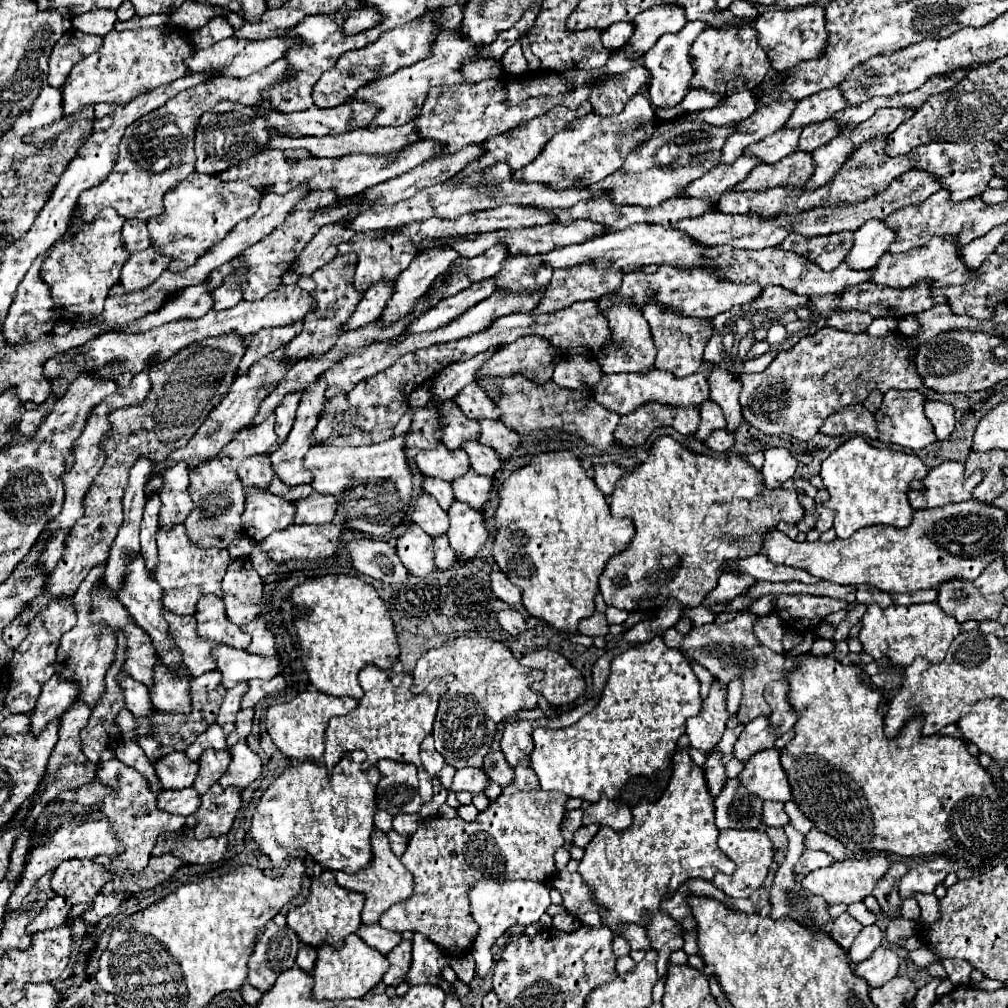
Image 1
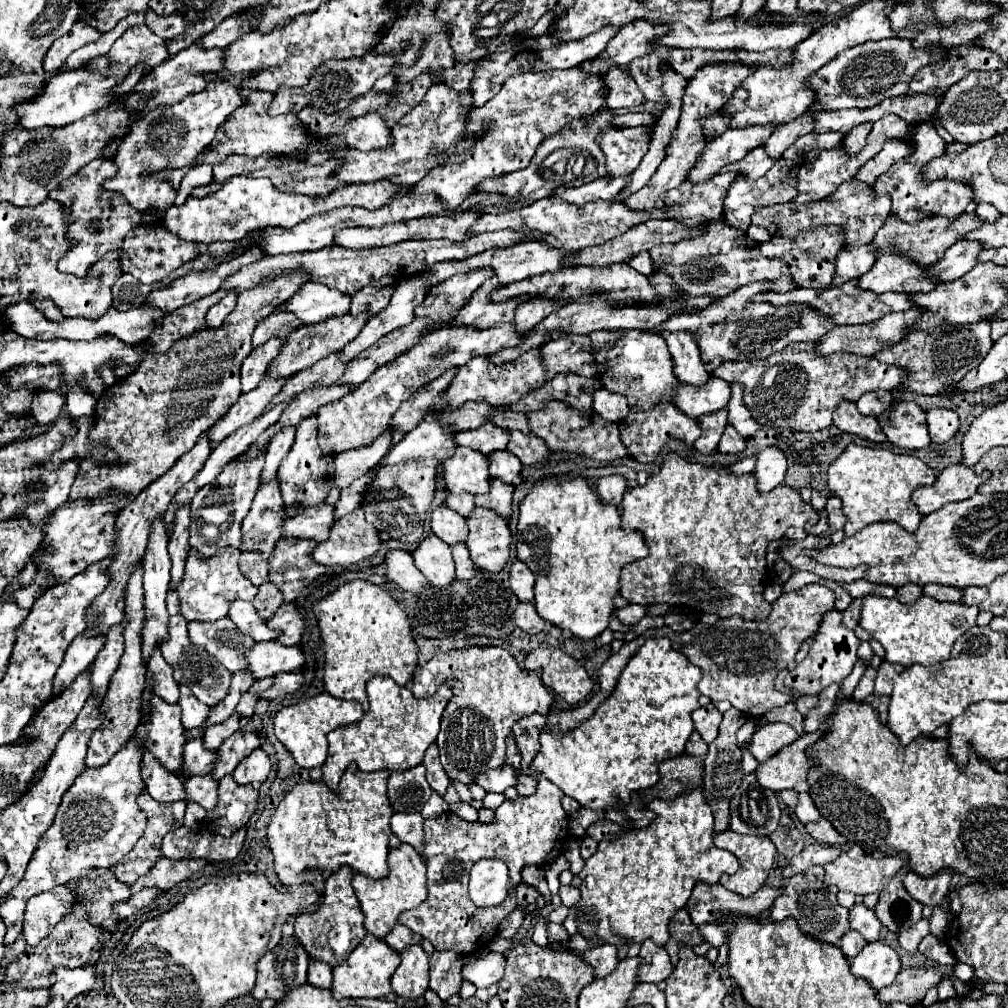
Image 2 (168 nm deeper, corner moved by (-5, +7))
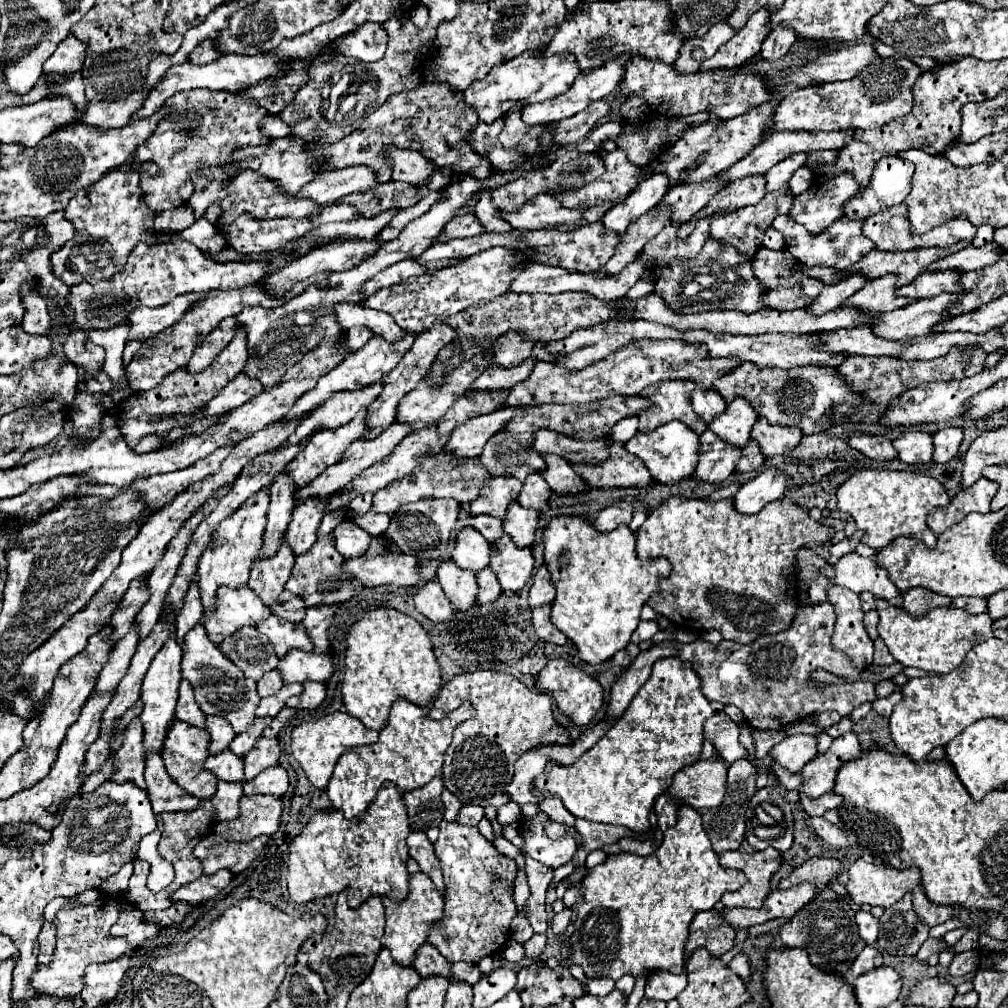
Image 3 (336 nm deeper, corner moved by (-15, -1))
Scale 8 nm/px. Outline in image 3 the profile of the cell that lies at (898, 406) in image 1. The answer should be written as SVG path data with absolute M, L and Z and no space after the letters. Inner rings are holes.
M907 430L893 440L899 460L907 464L925 464L933 456L933 436L921 430Z

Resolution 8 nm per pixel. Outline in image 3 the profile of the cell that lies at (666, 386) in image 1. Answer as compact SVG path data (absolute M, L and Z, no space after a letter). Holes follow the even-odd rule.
M735 398L733 402L727 404L727 410L719 414L719 418L713 418L707 424L707 428L729 444L745 446L747 440L751 438L749 434L755 420L757 414L755 410L751 410L751 404L745 398Z

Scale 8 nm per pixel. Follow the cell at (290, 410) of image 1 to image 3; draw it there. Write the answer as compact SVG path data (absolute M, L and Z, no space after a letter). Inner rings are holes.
M279 474L271 484L271 504L267 510L267 528L263 534L265 556L275 554L275 550L279 548L279 538L283 536L291 520L293 494L295 490L291 490L291 478L287 478L287 474Z

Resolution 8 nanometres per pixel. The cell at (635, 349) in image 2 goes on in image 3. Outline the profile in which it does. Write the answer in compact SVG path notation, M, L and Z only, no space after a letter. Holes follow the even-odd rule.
M661 380L653 386L647 386L639 392L639 396L649 398L651 406L639 412L639 430L653 430L659 424L667 424L671 420L679 420L701 434L707 426L703 418L699 418L691 410L691 390L695 382L691 380Z

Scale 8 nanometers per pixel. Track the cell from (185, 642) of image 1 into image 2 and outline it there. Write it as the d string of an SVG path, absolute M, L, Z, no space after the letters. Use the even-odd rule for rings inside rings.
M221 618L217 622L189 622L189 636L193 644L205 648L231 672L239 672L249 666L245 652L255 644L255 640L243 634L233 622L229 622L229 618Z

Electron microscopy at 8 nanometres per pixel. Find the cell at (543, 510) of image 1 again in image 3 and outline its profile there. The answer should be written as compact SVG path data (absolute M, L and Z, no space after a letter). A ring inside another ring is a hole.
M555 516L543 530L541 536L543 544L543 558L547 570L551 574L553 586L557 590L551 622L559 628L579 650L579 658L589 664L599 664L609 660L613 654L623 650L631 640L633 630L641 622L641 606L647 598L659 590L659 580L671 574L671 564L665 558L655 560L641 560L635 552L635 534L629 526L621 524L611 532L599 532L593 522L583 516Z

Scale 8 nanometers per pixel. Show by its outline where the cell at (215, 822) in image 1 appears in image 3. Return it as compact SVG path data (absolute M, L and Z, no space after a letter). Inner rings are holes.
M243 796L239 802L239 818L231 822L217 822L215 834L231 842L247 842L257 836L271 836L279 828L281 800L275 796Z

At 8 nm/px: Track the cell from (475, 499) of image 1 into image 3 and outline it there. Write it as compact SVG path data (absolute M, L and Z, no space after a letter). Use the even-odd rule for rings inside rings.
M511 502L511 508L507 508L503 518L503 530L513 538L517 546L531 546L537 530L537 518L537 510L527 510L517 502Z

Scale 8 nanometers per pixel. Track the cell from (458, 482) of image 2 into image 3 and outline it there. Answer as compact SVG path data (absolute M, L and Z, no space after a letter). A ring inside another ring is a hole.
M489 476L489 480L483 482L483 494L479 494L479 498L469 504L471 506L471 514L489 514L489 516L495 516L495 518L503 518L507 506L513 500L517 500L519 490L521 490L521 482L517 478L511 478L511 476L495 478L495 476Z

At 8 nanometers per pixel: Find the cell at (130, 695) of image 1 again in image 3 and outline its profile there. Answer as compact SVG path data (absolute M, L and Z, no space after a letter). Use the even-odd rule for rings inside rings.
M175 720L167 732L165 744L163 744L163 760L165 760L165 768L167 774L189 794L201 798L201 800L209 800L215 790L217 790L217 778L213 774L209 774L203 768L205 758L209 756L207 752L207 742L209 742L209 734L203 728L195 728L195 726L187 726L187 722L179 722Z

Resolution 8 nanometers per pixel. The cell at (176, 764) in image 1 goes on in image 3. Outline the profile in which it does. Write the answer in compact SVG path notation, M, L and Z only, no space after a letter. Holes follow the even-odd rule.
M223 750L223 754L215 754L205 760L205 770L215 774L219 780L241 782L243 780L243 758L235 756L231 750Z

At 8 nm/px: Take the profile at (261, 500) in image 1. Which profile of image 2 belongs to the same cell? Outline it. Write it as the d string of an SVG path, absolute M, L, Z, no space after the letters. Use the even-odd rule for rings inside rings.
M329 504L311 506L301 510L297 518L285 518L285 534L325 542L325 538L329 538L329 530L335 520L337 518L333 506Z

